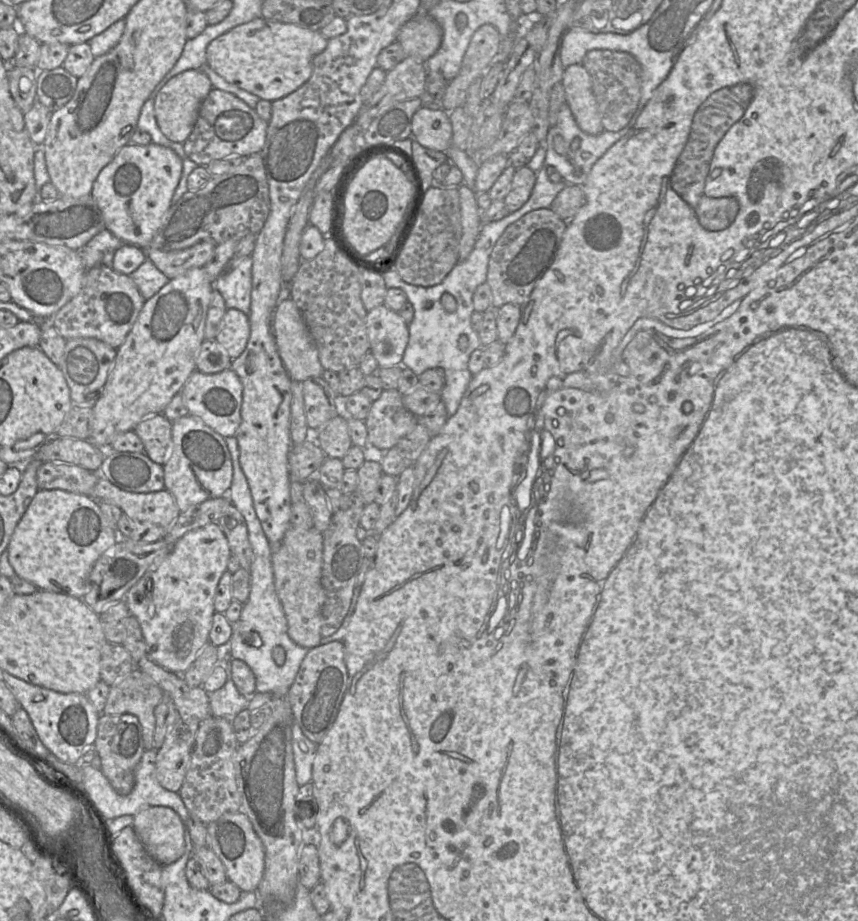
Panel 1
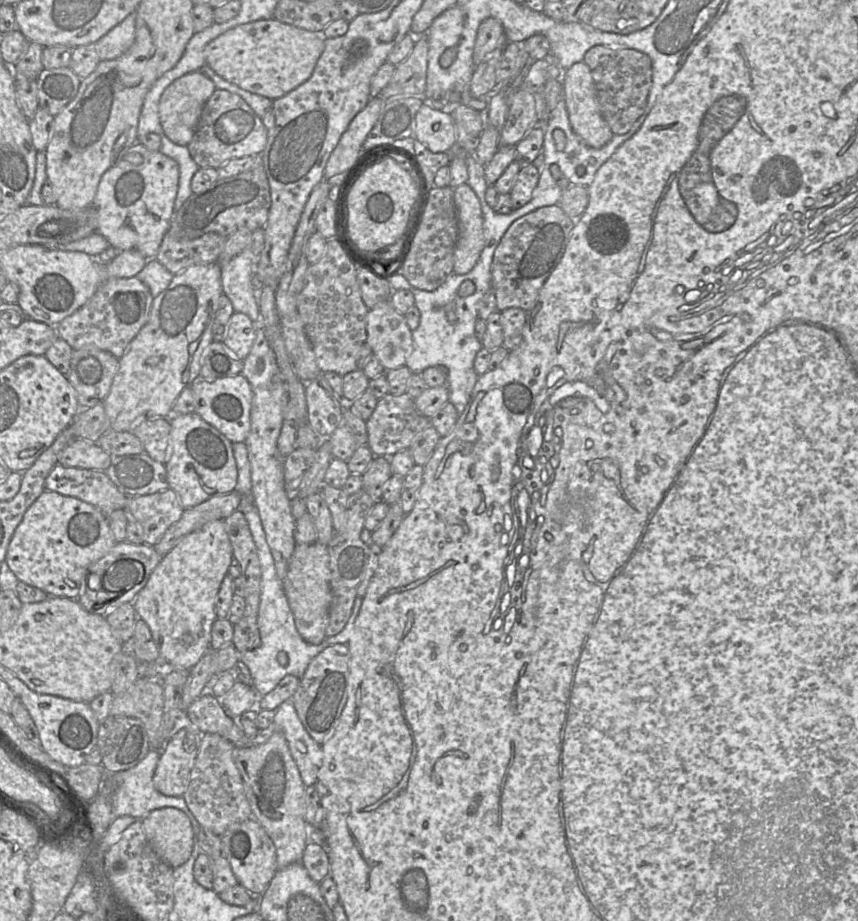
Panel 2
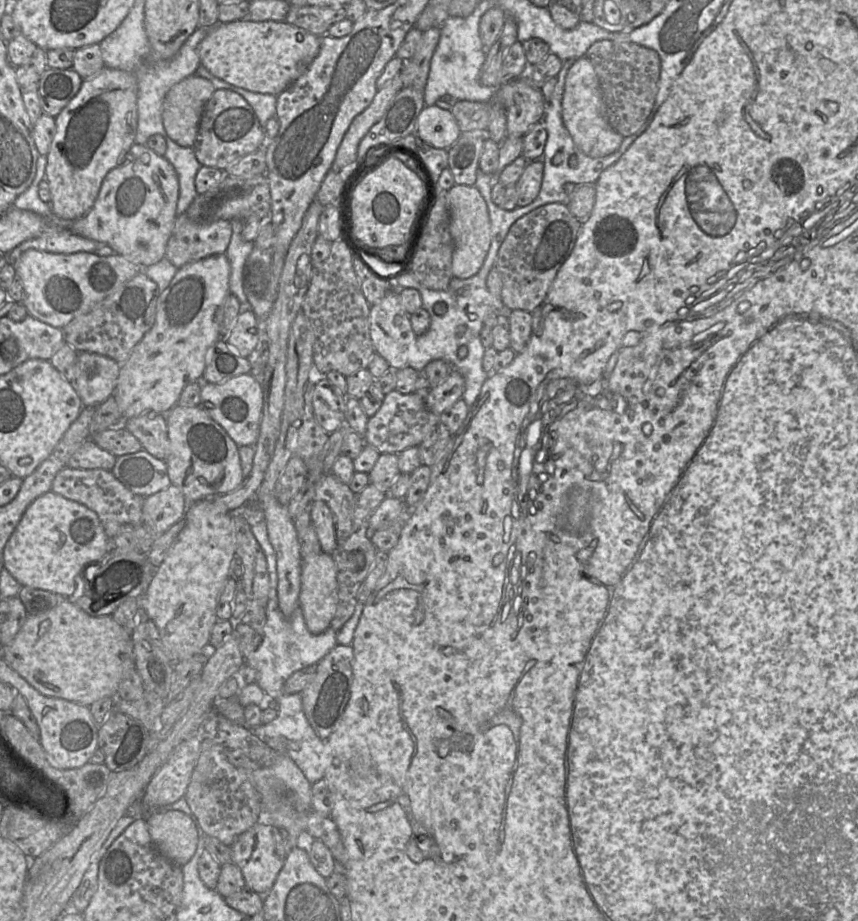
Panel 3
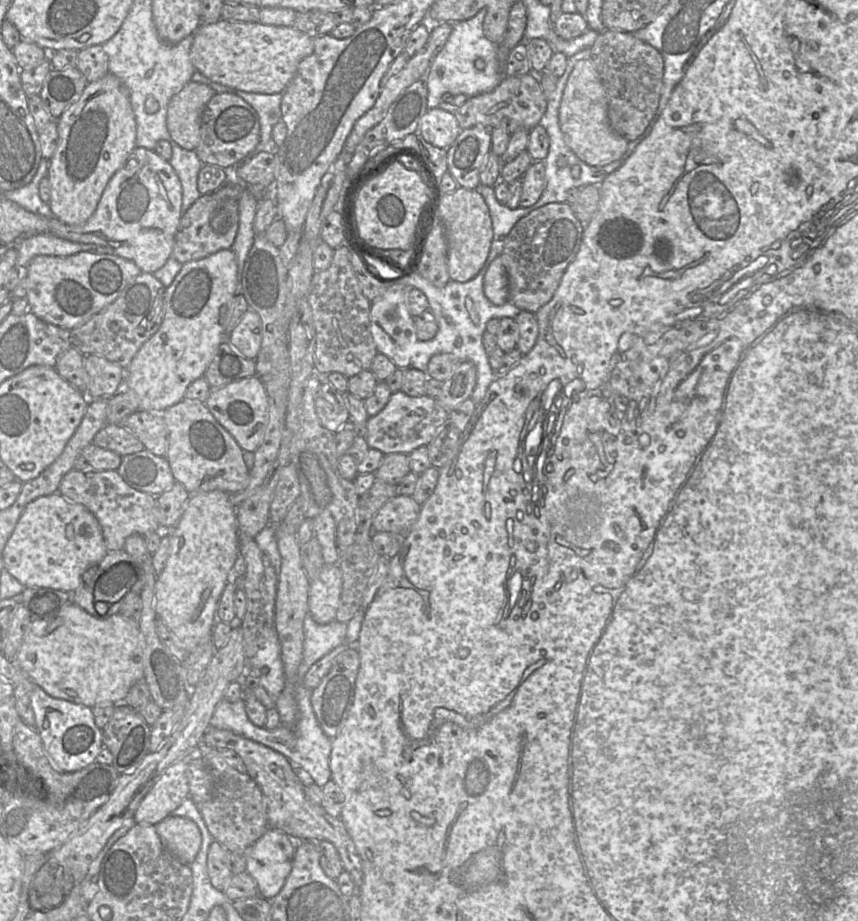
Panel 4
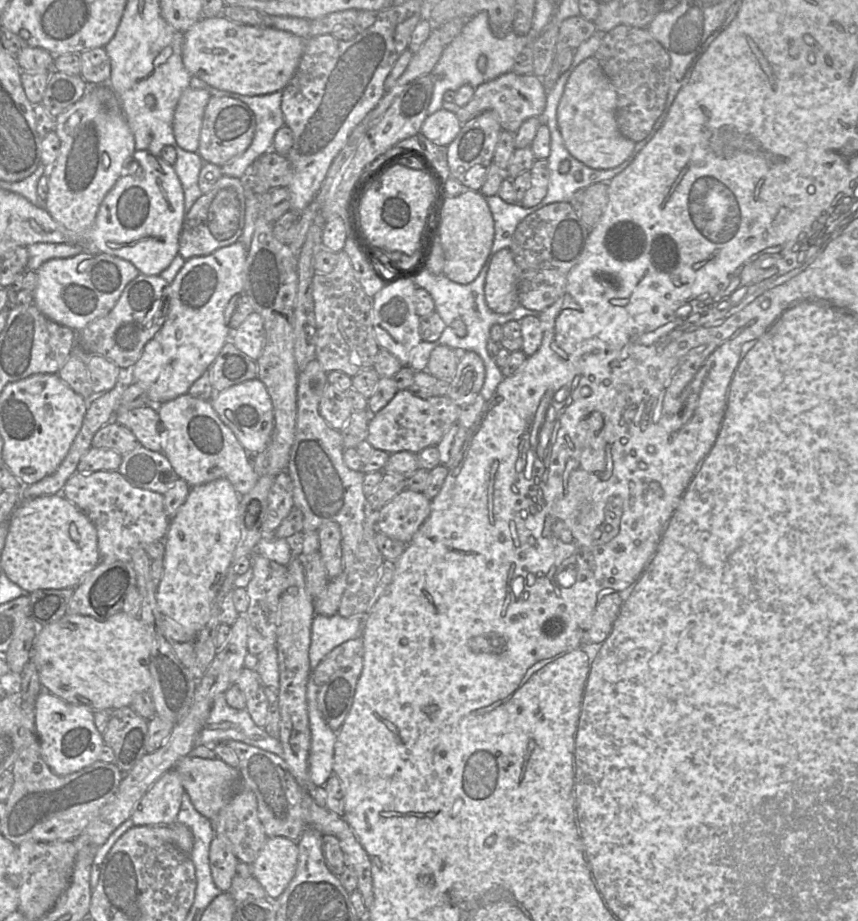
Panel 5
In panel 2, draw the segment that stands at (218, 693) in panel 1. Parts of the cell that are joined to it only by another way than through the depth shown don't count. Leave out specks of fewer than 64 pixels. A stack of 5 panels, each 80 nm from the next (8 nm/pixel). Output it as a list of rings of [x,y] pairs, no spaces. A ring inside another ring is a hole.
[[[235,681],[233,687],[227,693],[216,698],[229,717],[231,717],[232,719],[239,719],[241,714],[243,714],[247,710],[254,710],[257,713],[260,710],[265,710],[259,708],[259,702],[261,697],[263,696],[257,694],[252,686],[243,684],[240,681]]]

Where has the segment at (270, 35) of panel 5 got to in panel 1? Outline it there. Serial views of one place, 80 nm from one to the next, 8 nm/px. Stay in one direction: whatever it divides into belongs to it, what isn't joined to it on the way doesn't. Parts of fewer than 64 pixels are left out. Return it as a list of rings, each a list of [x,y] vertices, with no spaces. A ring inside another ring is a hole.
[[[259,17],[212,40],[206,50],[206,63],[227,82],[273,102],[308,81],[313,71],[313,58],[327,45],[328,39],[319,31]]]

